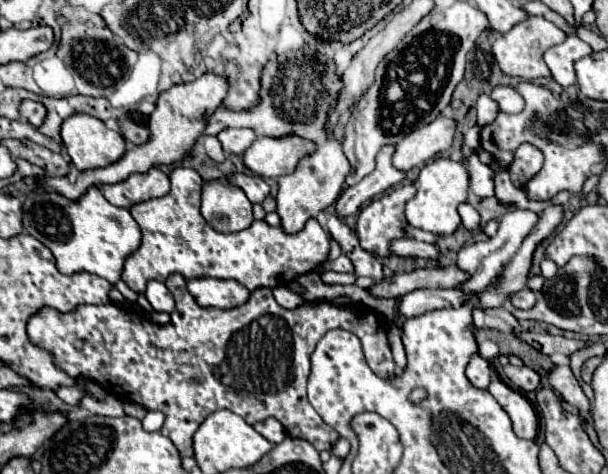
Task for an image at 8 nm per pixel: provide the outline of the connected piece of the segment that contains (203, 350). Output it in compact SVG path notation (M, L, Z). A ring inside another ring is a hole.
M179 273L171 274L165 281L178 309L170 314L168 325L160 327L112 303L80 305L74 313L66 315L44 307L30 319L28 337L32 343L48 349L56 365L70 377L76 379L82 375L122 401L138 403L148 411L162 411L166 421L160 433L172 439L182 457L194 455L192 437L196 429L218 409L228 409L250 425L266 417L276 417L290 437L306 439L316 451L332 449L340 435L320 419L306 399L310 355L320 337L330 329L354 333L362 343L370 369L378 377L392 379L396 375L386 325L370 309L328 301L306 301L296 309L284 309L276 303L268 287L254 289L250 299L236 309L202 309L183 288L186 284L187 280Z

